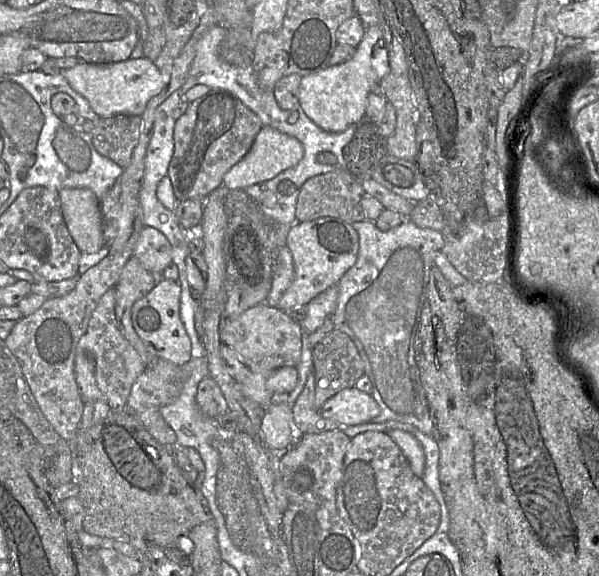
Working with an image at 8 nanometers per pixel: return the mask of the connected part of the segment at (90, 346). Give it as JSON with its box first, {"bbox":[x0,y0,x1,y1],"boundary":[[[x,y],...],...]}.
{"bbox":[75,289,146,411],"boundary":[[[109,289],[94,309],[86,333],[80,338],[75,356],[75,376],[85,402],[103,400],[111,411],[126,410],[132,385],[146,368],[138,352],[118,329],[115,315],[116,292]]]}

